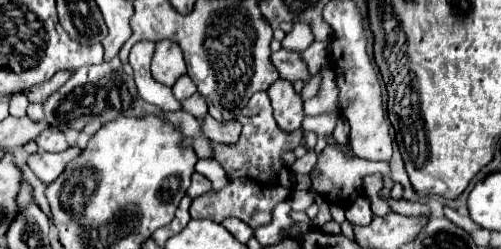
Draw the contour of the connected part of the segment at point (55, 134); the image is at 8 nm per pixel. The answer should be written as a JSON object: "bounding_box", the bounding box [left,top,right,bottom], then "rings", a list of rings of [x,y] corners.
{"bounding_box":[34,129,68,151],"rings":[[[44,129],[34,141],[42,151],[64,151],[64,149],[68,149],[64,133],[58,129]]]}

